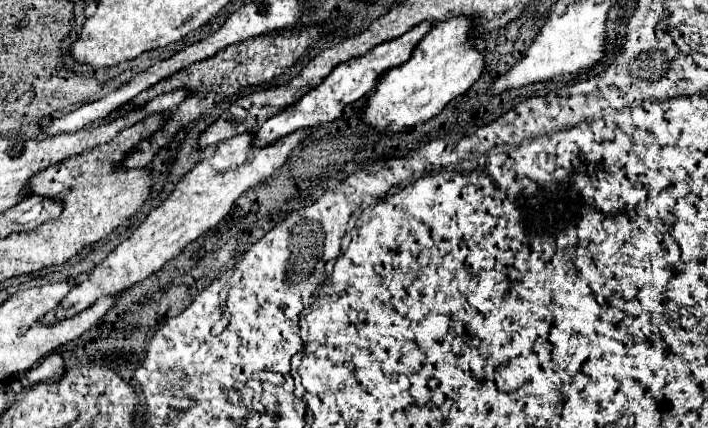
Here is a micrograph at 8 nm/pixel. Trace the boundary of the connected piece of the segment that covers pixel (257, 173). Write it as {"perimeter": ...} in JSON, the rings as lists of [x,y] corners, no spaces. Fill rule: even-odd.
{"perimeter":[[[295,131],[293,135],[287,135],[285,139],[279,139],[265,149],[253,147],[253,135],[237,135],[233,139],[227,139],[225,143],[219,143],[213,157],[201,159],[189,173],[185,173],[171,191],[171,195],[147,215],[147,219],[133,231],[133,235],[125,239],[115,251],[111,251],[99,265],[95,265],[87,279],[75,285],[73,291],[69,291],[65,299],[61,299],[61,303],[51,311],[53,317],[57,321],[73,317],[91,307],[99,297],[121,293],[157,273],[167,261],[177,257],[201,233],[215,227],[231,211],[233,201],[243,191],[257,185],[257,181],[263,181],[275,169],[279,169],[285,163],[287,155],[307,135],[309,131]]]}

